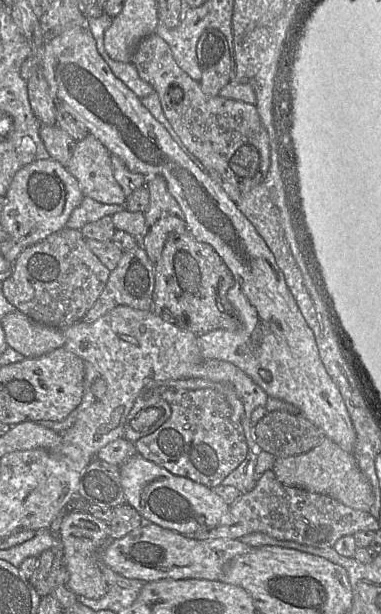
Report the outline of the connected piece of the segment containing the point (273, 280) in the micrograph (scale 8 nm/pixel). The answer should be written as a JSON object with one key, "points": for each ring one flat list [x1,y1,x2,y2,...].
{"points":[[72,27,46,42,43,46,42,70,56,108,70,113,111,154,118,156,131,172,140,173,146,179,156,175,162,176,167,182,169,193,184,214,187,231,197,241,210,245,232,273,234,285,228,290,227,299,238,312,242,326,236,331,218,329,197,335,197,344,203,359,232,363,269,397,294,405,299,409,299,414,323,431,326,438,342,450,353,453,355,430,340,391,320,359,314,333,289,291,272,252,237,205,230,200,218,182,205,170,196,166,173,141,163,125,142,105,140,99,113,74,100,55,89,28]]}

